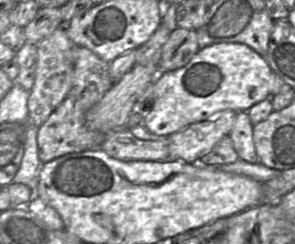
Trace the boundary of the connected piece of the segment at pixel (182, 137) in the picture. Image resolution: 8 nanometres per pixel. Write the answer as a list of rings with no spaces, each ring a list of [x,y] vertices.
[[[224,110],[207,121],[191,124],[168,136],[170,160],[196,162],[231,132],[237,112]]]

